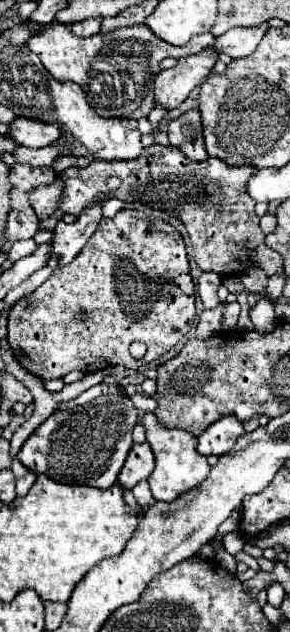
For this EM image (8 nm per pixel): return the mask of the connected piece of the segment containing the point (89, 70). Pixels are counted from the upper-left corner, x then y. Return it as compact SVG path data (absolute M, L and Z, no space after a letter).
M54 22L26 44L38 58L42 60L44 68L60 82L76 82L88 96L90 106L96 110L98 116L104 118L120 118L132 116L136 108L144 102L150 94L154 78L160 72L160 64L164 58L174 56L182 58L188 54L200 54L202 50L214 44L216 36L212 32L194 36L186 46L170 46L162 42L146 24L118 28L108 34L96 34L90 38L78 38L70 32L66 24Z

